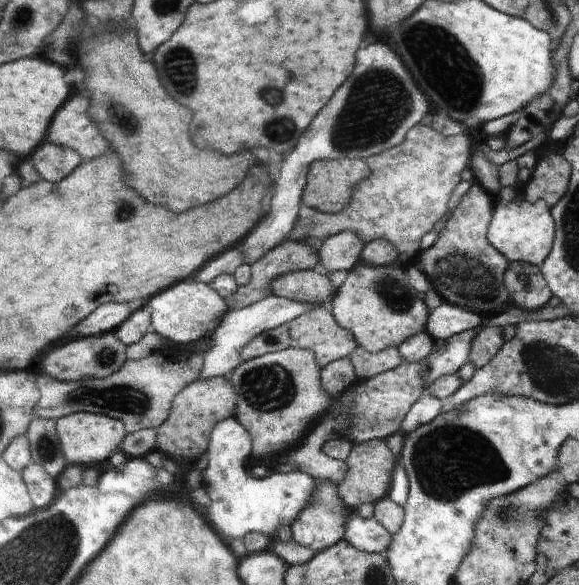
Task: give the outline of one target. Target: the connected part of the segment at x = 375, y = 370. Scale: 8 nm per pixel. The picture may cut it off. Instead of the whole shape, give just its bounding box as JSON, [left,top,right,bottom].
[350,345,402,381]

